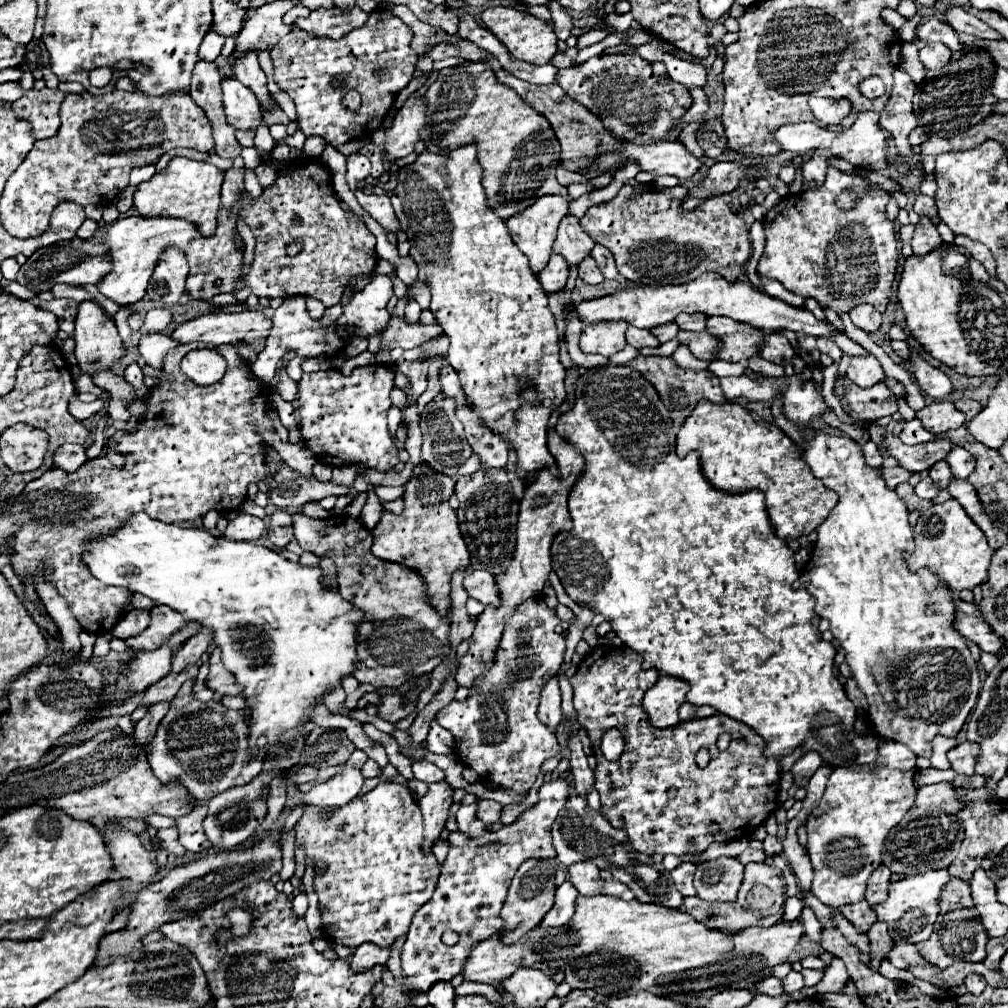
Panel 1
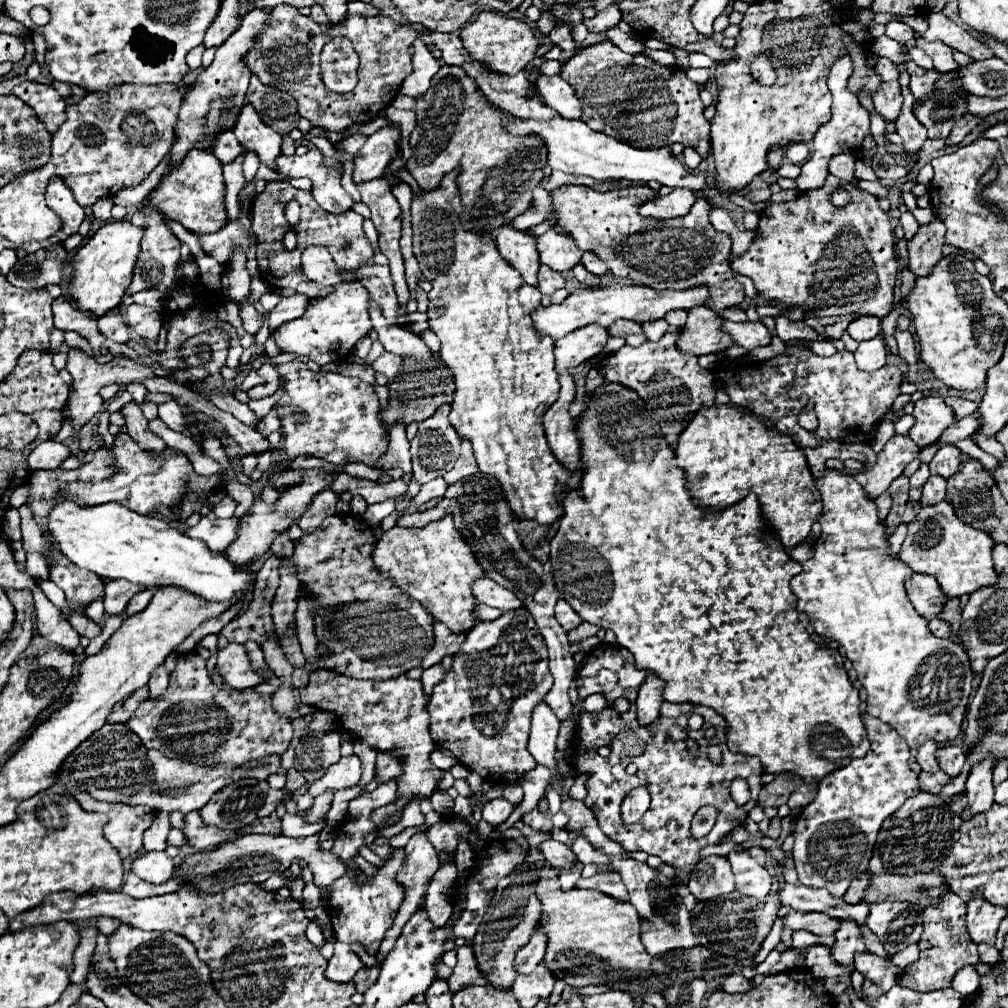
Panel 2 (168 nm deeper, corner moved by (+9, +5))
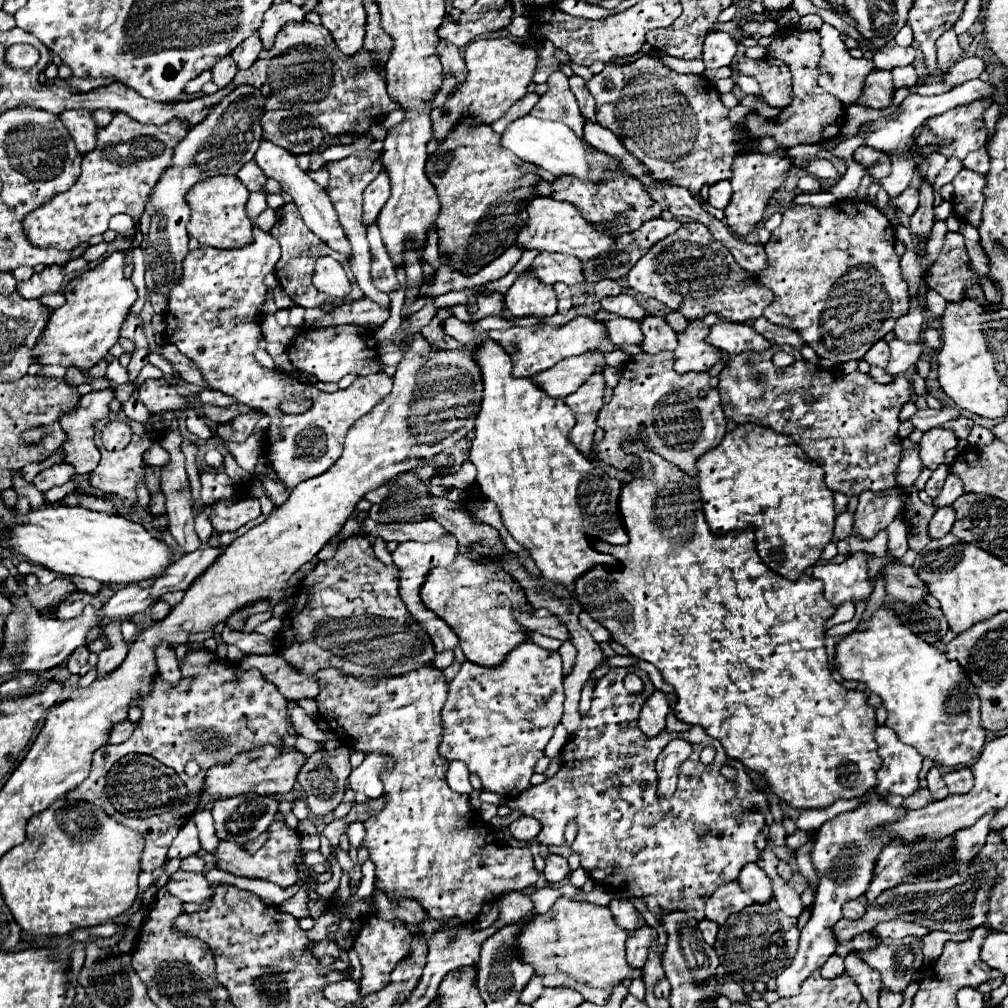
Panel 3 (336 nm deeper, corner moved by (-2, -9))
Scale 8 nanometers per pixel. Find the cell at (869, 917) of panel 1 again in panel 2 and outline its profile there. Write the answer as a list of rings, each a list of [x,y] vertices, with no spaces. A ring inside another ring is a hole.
[[[839,919],[839,929],[835,931],[835,947],[833,947],[833,959],[841,965],[853,963],[853,953],[865,951],[865,941],[861,935],[861,927],[853,919]]]

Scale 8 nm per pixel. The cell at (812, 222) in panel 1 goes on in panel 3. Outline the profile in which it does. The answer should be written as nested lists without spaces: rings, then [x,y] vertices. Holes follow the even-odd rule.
[[[840,201],[826,209],[810,205],[786,207],[782,223],[764,245],[770,267],[764,275],[756,275],[760,283],[774,291],[774,301],[764,309],[764,317],[774,325],[798,331],[802,341],[822,359],[834,363],[862,359],[878,339],[894,329],[896,319],[908,313],[908,285],[900,271],[900,257],[894,251],[894,227],[886,221],[886,215],[866,201]]]

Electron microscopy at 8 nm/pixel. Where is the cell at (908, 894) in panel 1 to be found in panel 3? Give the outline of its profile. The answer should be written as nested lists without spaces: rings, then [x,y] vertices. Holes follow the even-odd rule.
[[[904,937],[900,941],[882,939],[876,949],[860,953],[860,959],[866,961],[872,969],[880,971],[884,989],[902,993],[912,981],[912,975],[920,969],[912,965],[922,965],[920,949],[922,943],[916,937]]]

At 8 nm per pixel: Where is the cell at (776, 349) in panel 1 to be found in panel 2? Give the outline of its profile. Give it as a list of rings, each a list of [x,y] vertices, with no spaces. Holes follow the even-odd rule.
[[[725,321],[725,333],[733,337],[733,341],[747,351],[759,347],[759,345],[769,345],[771,343],[771,333],[763,323],[733,323]]]

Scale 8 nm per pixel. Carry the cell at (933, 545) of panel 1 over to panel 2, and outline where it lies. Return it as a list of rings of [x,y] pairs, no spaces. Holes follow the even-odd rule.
[[[949,501],[921,507],[919,515],[907,527],[909,533],[901,547],[899,559],[917,573],[933,575],[947,597],[961,597],[963,593],[973,593],[979,587],[993,585],[997,581],[991,559],[993,539],[983,531],[973,529],[963,521],[957,521],[955,509]]]

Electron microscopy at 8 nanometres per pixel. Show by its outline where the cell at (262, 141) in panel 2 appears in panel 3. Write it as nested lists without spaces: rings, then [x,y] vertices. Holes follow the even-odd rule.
[[[266,139],[260,141],[260,149],[256,153],[256,163],[260,165],[260,169],[264,169],[264,173],[272,179],[276,179],[282,189],[286,193],[290,193],[294,197],[294,203],[298,205],[298,211],[302,213],[302,219],[304,223],[308,225],[310,231],[314,231],[330,249],[342,253],[346,259],[352,259],[352,247],[348,243],[348,237],[338,221],[338,215],[334,211],[334,205],[328,197],[328,193],[324,191],[324,187],[320,187],[318,183],[314,183],[296,163],[296,155],[288,155],[288,151],[282,151],[282,147],[276,147],[274,143],[268,143]]]

